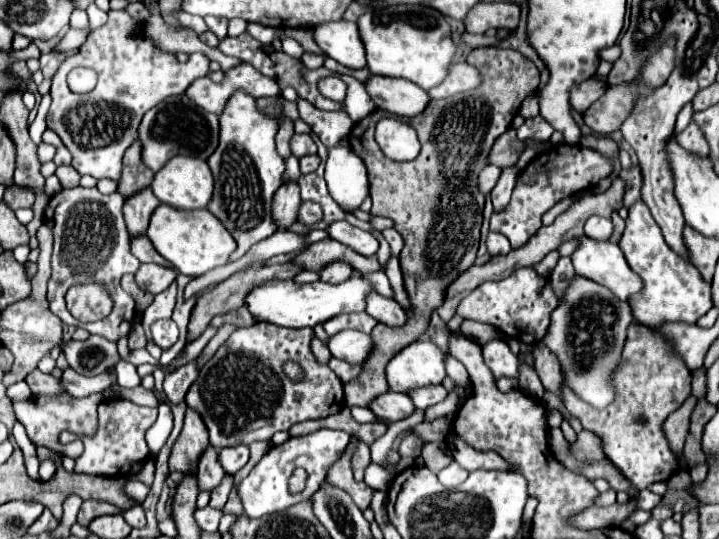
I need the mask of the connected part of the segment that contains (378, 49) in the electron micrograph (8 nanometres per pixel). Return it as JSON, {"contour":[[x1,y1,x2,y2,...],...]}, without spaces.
{"contour":[[399,4,369,10,357,20,357,26,365,48,367,68,373,74,405,78,415,82,423,90,429,90,445,80,457,48,451,40,451,30,445,16,435,8,419,4]]}

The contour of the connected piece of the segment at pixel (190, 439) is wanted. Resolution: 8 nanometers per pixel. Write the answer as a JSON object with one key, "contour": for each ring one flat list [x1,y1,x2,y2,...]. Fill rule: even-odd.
{"contour":[[187,408,183,430,171,448,169,470,187,472,189,468,193,468,193,464,207,446,209,446,209,432,201,416,193,412,193,408]]}

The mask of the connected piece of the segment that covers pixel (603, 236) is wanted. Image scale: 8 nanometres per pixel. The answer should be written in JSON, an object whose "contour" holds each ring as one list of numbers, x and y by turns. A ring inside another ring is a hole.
{"contour":[[591,216,585,222,583,230,585,230,585,236,589,236,593,240,607,240,613,232,613,222,607,218,601,218,601,216]]}

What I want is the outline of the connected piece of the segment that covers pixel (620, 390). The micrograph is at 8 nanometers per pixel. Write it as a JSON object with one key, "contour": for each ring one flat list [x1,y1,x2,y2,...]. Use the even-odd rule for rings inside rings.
{"contour":[[629,324,625,344,625,368,617,372,617,400,605,410,597,410,573,396,571,388,561,384,561,398,565,408,577,416,587,430,595,430,603,438,605,454,623,472,623,476,637,488,643,490,653,482,667,482,679,472,677,456,665,440,663,422,675,412,691,394,691,374,685,370,681,360,671,356,665,348,667,342,653,334,643,324]]}

